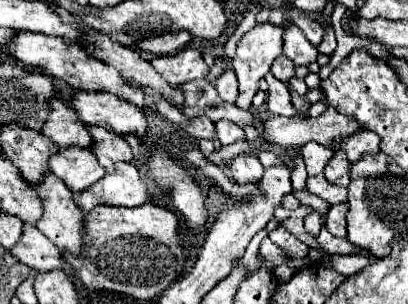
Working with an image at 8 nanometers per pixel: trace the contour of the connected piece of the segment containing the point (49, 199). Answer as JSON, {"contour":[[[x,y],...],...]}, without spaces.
{"contour":[[[53,173],[45,175],[37,191],[43,199],[43,217],[37,221],[37,229],[59,249],[79,255],[83,249],[85,213],[75,205],[73,191]]]}

